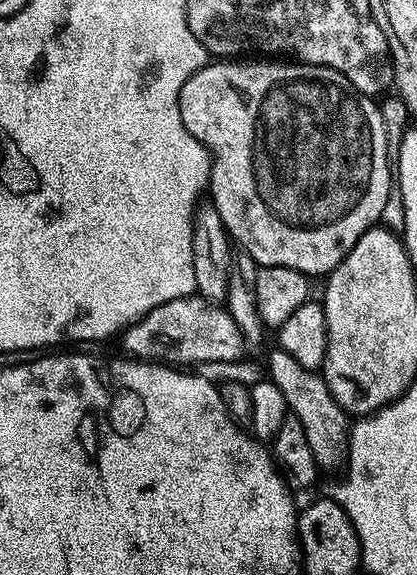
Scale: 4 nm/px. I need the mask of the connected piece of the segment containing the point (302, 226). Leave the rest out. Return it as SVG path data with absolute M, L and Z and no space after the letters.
M221 59L216 63L206 64L204 69L193 73L187 83L183 83L179 95L179 115L183 119L183 127L187 127L187 131L191 131L191 135L195 135L195 139L199 139L199 143L203 143L209 150L211 164L207 193L208 196L211 195L209 197L212 205L218 209L219 218L222 219L228 236L234 242L237 240L237 245L248 252L258 266L291 267L306 275L328 275L349 254L351 247L359 243L362 235L380 222L389 189L395 185L387 131L380 104L370 94L360 93L345 78L344 73L326 65L306 65L293 59Z

